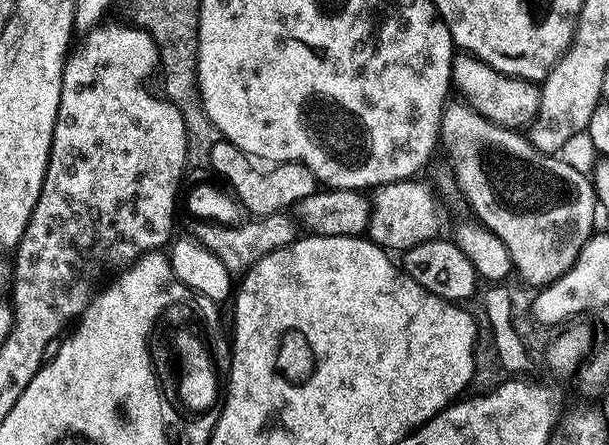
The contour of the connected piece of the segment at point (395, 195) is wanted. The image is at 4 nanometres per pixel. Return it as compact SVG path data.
M419 179L394 181L374 190L375 214L369 217L369 237L388 251L406 251L426 241L434 241L443 229L443 209L435 193Z

